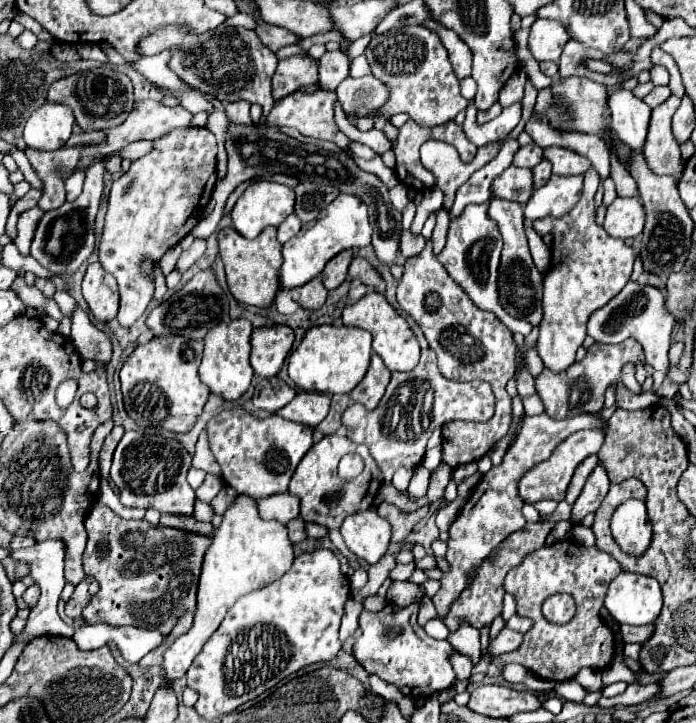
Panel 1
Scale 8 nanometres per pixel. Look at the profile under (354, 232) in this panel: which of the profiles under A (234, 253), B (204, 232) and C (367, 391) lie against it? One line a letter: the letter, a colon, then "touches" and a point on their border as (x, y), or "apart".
A: touches (279, 267)
B: touches (367, 210)
C: apart

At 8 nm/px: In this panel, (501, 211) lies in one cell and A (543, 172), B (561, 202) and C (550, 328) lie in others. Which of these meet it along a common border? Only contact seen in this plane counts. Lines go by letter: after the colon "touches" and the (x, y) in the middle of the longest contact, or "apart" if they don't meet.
A: apart
B: touches (523, 213)
C: touches (541, 300)

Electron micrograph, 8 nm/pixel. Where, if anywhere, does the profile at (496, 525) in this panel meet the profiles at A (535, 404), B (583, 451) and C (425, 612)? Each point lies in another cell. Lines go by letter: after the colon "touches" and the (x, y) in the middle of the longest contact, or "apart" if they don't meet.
A: touches (535, 414)
B: touches (550, 455)
C: touches (434, 606)

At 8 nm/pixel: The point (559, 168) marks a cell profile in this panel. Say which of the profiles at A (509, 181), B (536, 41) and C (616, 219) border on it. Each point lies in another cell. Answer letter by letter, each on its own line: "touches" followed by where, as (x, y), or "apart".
A: apart
B: apart
C: apart

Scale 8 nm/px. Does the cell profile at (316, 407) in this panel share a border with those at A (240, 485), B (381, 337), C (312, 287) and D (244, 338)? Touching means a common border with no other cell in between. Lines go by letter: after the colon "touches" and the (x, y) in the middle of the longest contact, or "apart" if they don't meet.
A: touches (294, 421)
B: apart
C: apart
D: apart

